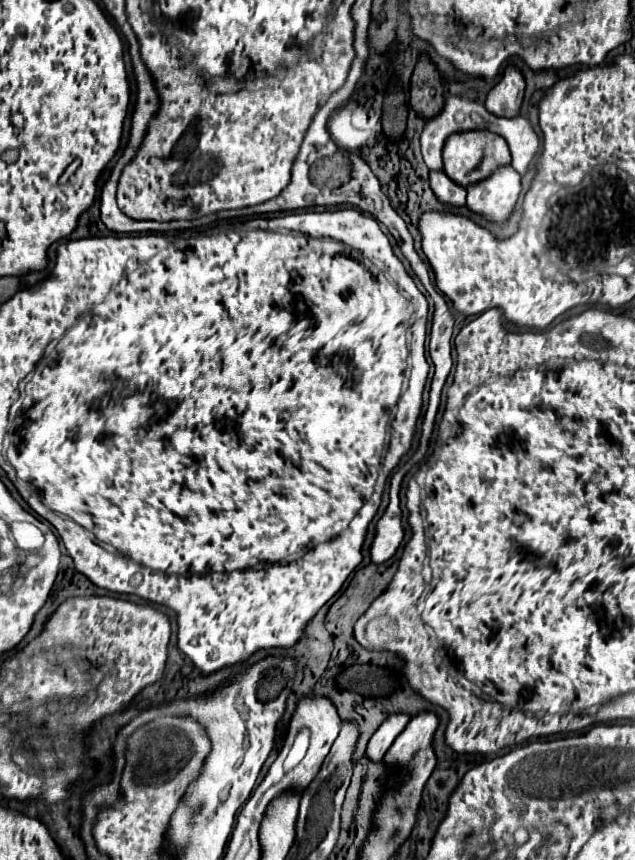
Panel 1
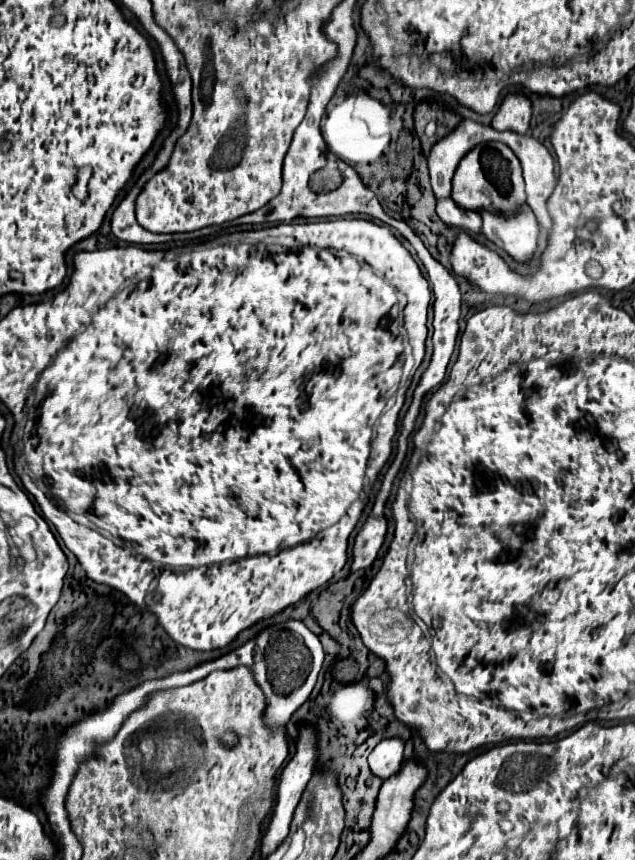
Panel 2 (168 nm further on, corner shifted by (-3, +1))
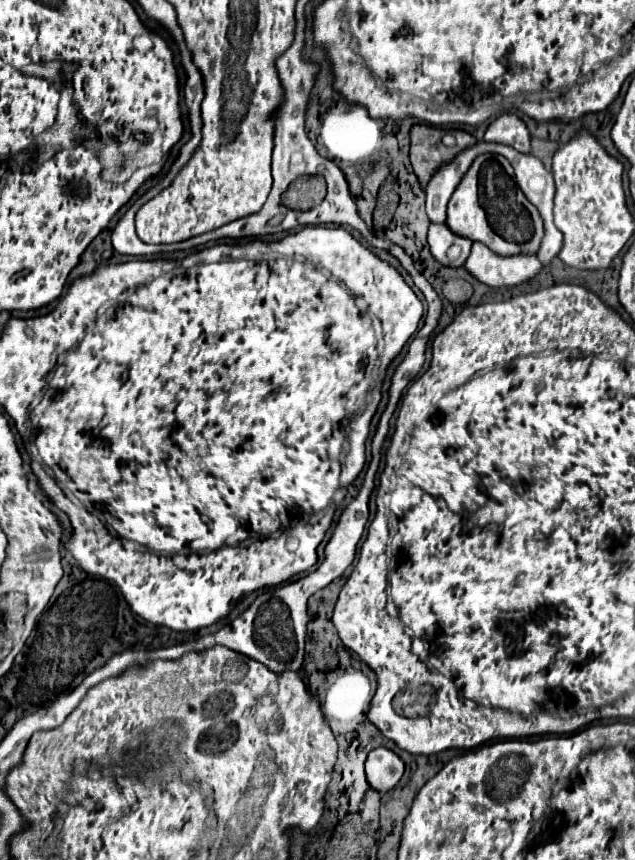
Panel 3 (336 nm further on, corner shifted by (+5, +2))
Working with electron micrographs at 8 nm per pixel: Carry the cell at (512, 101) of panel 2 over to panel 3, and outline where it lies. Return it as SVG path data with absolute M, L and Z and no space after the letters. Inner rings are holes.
M514 114L498 116L484 134L486 142L506 144L518 152L530 152L530 132L526 124Z

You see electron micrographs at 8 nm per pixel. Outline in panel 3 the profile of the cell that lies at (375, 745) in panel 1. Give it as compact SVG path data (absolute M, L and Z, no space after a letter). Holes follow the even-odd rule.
M376 748L368 754L366 776L368 776L368 784L376 792L380 794L390 792L400 782L402 772L404 772L404 762L392 750Z

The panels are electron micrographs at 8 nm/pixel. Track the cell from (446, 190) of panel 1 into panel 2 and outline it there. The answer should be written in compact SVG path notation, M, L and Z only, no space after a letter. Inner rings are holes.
M452 197L438 199L438 203L436 203L436 213L438 213L438 217L440 217L446 225L462 227L462 229L468 229L468 231L472 231L472 233L478 233L478 231L482 229L480 215L474 213L474 211L468 211L468 209L458 207L458 205L452 201Z

